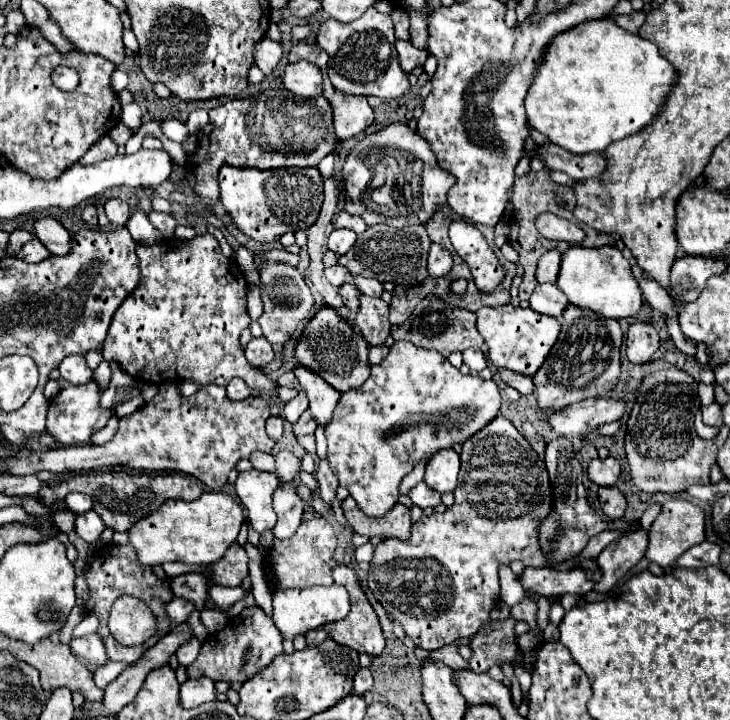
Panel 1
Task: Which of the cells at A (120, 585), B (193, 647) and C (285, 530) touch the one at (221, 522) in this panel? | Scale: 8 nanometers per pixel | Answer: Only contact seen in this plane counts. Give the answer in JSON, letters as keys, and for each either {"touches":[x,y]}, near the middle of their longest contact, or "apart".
{"A":{"touches":[137,557]},"B":"apart","C":"apart"}

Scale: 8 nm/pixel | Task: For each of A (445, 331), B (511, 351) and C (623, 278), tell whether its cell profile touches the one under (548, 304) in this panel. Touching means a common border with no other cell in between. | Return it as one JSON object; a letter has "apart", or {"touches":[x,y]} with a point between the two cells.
{"A":"apart","B":{"touches":[543,314]},"C":{"touches":[562,293]}}

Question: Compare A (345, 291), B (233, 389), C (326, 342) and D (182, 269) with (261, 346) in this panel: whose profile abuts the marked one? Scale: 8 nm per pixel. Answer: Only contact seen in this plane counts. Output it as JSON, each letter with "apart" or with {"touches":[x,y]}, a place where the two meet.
{"A":"apart","B":"apart","C":"apart","D":{"touches":[249,361]}}

